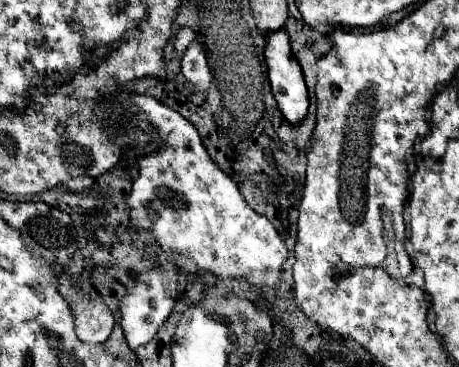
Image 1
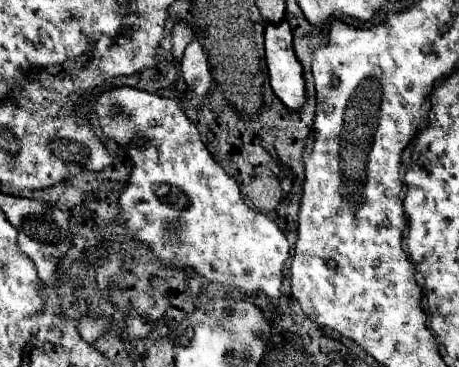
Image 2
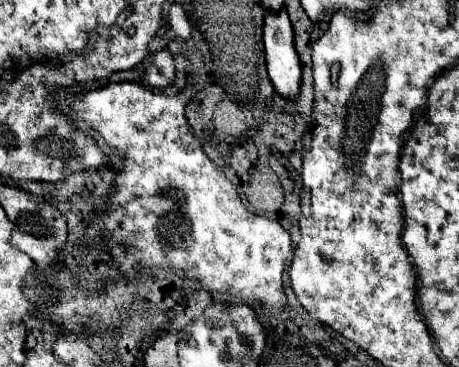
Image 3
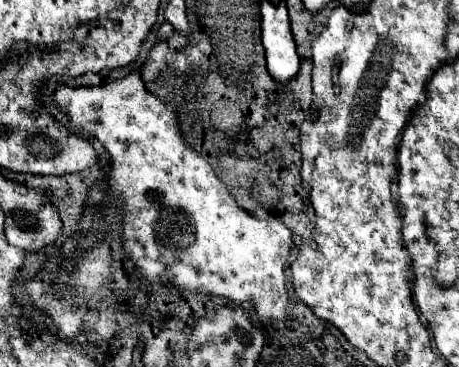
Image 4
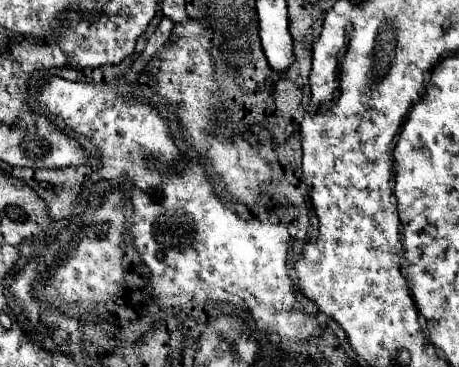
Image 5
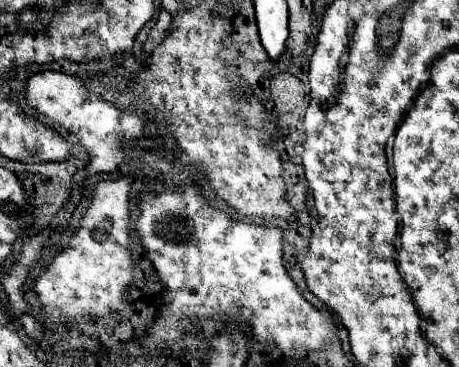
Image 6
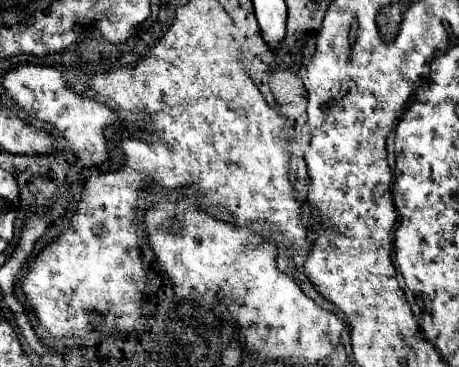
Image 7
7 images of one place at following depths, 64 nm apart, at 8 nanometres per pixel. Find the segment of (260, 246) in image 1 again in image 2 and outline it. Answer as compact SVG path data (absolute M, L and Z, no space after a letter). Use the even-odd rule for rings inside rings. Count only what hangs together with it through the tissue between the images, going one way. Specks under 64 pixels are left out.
M120 86L120 88L112 88L112 90L106 90L102 92L100 96L96 96L96 100L92 102L94 104L94 116L98 118L100 122L100 128L104 132L104 136L108 136L110 140L118 142L126 152L128 156L132 158L132 172L130 172L130 178L128 178L128 184L126 188L122 190L120 198L118 198L118 204L120 204L120 215L118 220L124 223L126 226L126 234L132 236L132 240L136 242L142 242L150 248L150 252L154 256L158 256L160 260L166 260L166 262L172 262L176 266L190 266L194 268L198 274L202 274L206 280L210 282L216 282L216 284L226 284L226 286L236 286L244 292L262 292L266 294L268 298L280 298L280 286L282 286L282 266L286 262L286 258L290 256L290 244L284 236L284 232L278 228L278 224L274 220L270 220L268 216L260 214L260 212L254 212L252 208L248 208L240 196L240 188L236 184L234 178L230 178L222 166L218 162L214 162L214 158L210 156L208 148L202 144L200 140L200 134L196 130L196 126L186 118L182 106L180 106L180 100L178 98L164 98L164 96L158 96L158 94L152 94L152 92L146 92L146 90L138 90L138 88L130 88L130 86Z

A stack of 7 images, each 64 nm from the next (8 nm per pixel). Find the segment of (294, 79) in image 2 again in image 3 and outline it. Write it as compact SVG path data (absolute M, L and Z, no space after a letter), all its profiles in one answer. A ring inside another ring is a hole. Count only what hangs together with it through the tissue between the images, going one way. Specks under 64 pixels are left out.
M286 8L266 12L264 18L264 48L266 66L274 88L284 98L296 98L300 90L300 58L294 48L294 32Z

